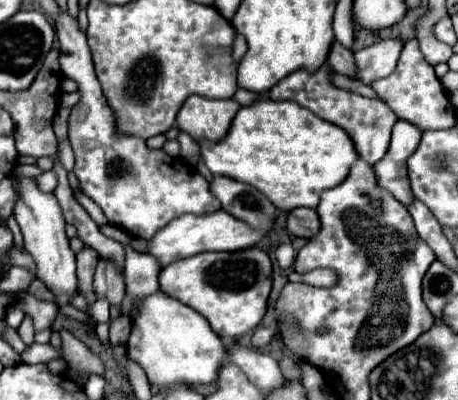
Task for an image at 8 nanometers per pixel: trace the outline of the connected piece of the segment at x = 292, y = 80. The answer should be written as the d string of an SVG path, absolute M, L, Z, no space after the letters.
M325 63L317 73L307 73L305 69L299 69L291 75L287 75L285 79L281 79L271 91L269 97L273 101L295 101L301 107L313 111L317 117L345 129L345 133L351 137L355 151L359 155L359 159L375 165L389 149L389 141L391 141L391 129L397 121L397 115L389 109L387 103L375 101L375 99L367 99L361 97L357 93L345 91L345 89L337 89L331 83L331 69Z

